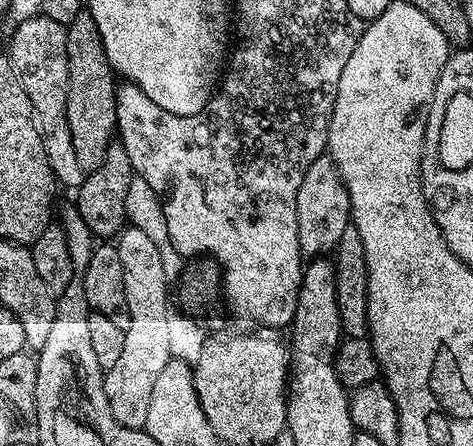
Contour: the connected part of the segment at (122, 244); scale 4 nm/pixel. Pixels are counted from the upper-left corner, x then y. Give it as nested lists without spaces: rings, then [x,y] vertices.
[[[125,227],[120,230],[114,244],[118,251],[118,259],[122,259],[122,283],[126,291],[126,307],[130,315],[130,323],[124,330],[122,355],[104,374],[104,390],[106,403],[114,411],[114,419],[122,423],[122,427],[143,429],[146,423],[146,411],[150,406],[150,395],[153,394],[154,383],[162,369],[173,358],[170,347],[170,330],[168,318],[168,285],[170,279],[166,275],[166,267],[162,263],[162,255],[158,255],[158,247],[142,231]]]

